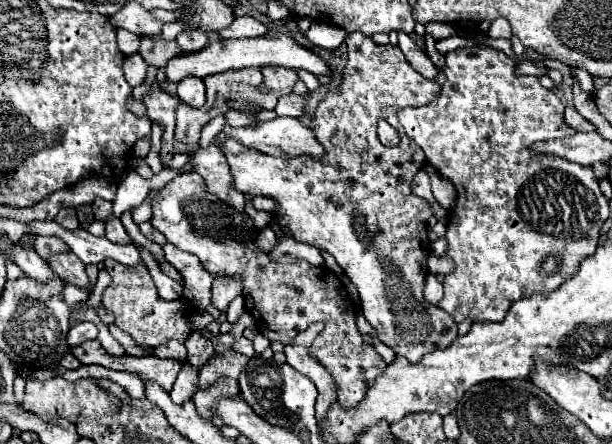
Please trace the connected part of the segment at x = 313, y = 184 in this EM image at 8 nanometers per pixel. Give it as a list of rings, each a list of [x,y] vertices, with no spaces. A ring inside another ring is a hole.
[[[351,32],[351,34],[347,34],[345,42],[347,42],[347,50],[349,50],[349,62],[347,62],[347,66],[345,66],[343,84],[341,84],[335,92],[329,92],[329,94],[323,98],[323,102],[317,106],[317,110],[315,110],[315,114],[313,114],[313,120],[311,120],[311,130],[315,132],[317,140],[325,146],[325,158],[323,158],[323,160],[313,160],[313,158],[309,160],[309,156],[299,156],[299,158],[273,158],[273,156],[267,156],[267,154],[263,154],[263,152],[259,152],[259,150],[247,148],[247,146],[239,144],[239,140],[229,138],[229,136],[221,142],[221,150],[223,150],[225,158],[227,158],[229,168],[231,168],[231,176],[233,176],[233,182],[231,182],[231,184],[235,184],[235,190],[239,190],[241,194],[267,196],[267,198],[275,200],[275,210],[273,210],[271,214],[273,214],[273,218],[277,218],[277,224],[281,226],[283,232],[293,234],[293,238],[295,238],[297,242],[311,244],[311,246],[315,246],[315,248],[319,248],[319,250],[325,250],[325,252],[329,252],[331,256],[335,256],[337,264],[343,268],[343,272],[347,274],[347,278],[355,284],[355,288],[357,288],[357,292],[359,292],[359,298],[361,298],[361,312],[363,312],[363,316],[367,318],[367,322],[375,328],[379,340],[385,342],[387,346],[391,346],[395,354],[405,356],[409,362],[419,362],[421,356],[425,356],[425,354],[429,354],[429,352],[433,352],[433,350],[437,350],[437,348],[449,346],[449,344],[457,338],[457,324],[455,324],[455,320],[451,320],[451,316],[447,316],[447,312],[443,312],[439,306],[429,304],[429,302],[423,298],[423,286],[425,286],[425,276],[427,276],[427,256],[431,254],[431,242],[429,242],[429,238],[427,238],[427,220],[433,216],[433,206],[431,206],[427,200],[413,196],[411,190],[409,190],[413,176],[415,176],[415,174],[421,170],[421,166],[425,164],[425,154],[423,154],[423,150],[403,132],[403,128],[399,126],[399,120],[397,120],[397,112],[399,112],[401,108],[405,108],[405,106],[423,106],[423,104],[429,104],[435,96],[439,96],[441,86],[439,86],[437,82],[433,82],[433,80],[423,78],[417,70],[413,70],[411,64],[407,64],[405,56],[399,52],[399,48],[393,46],[393,44],[379,46],[379,44],[373,42],[373,38],[363,36],[361,32]],[[379,120],[387,120],[395,130],[399,130],[401,144],[399,144],[397,148],[387,148],[387,146],[383,146],[383,144],[379,142],[379,138],[377,138],[377,122],[379,122]]]

